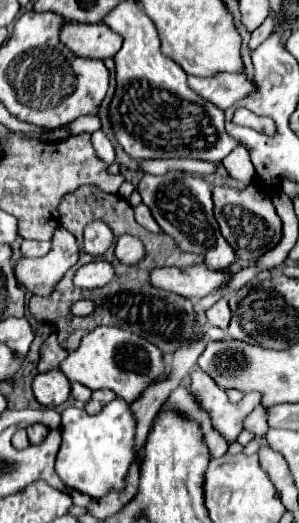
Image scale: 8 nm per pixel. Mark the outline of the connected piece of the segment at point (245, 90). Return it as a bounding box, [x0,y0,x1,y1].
[189,72,257,110]

